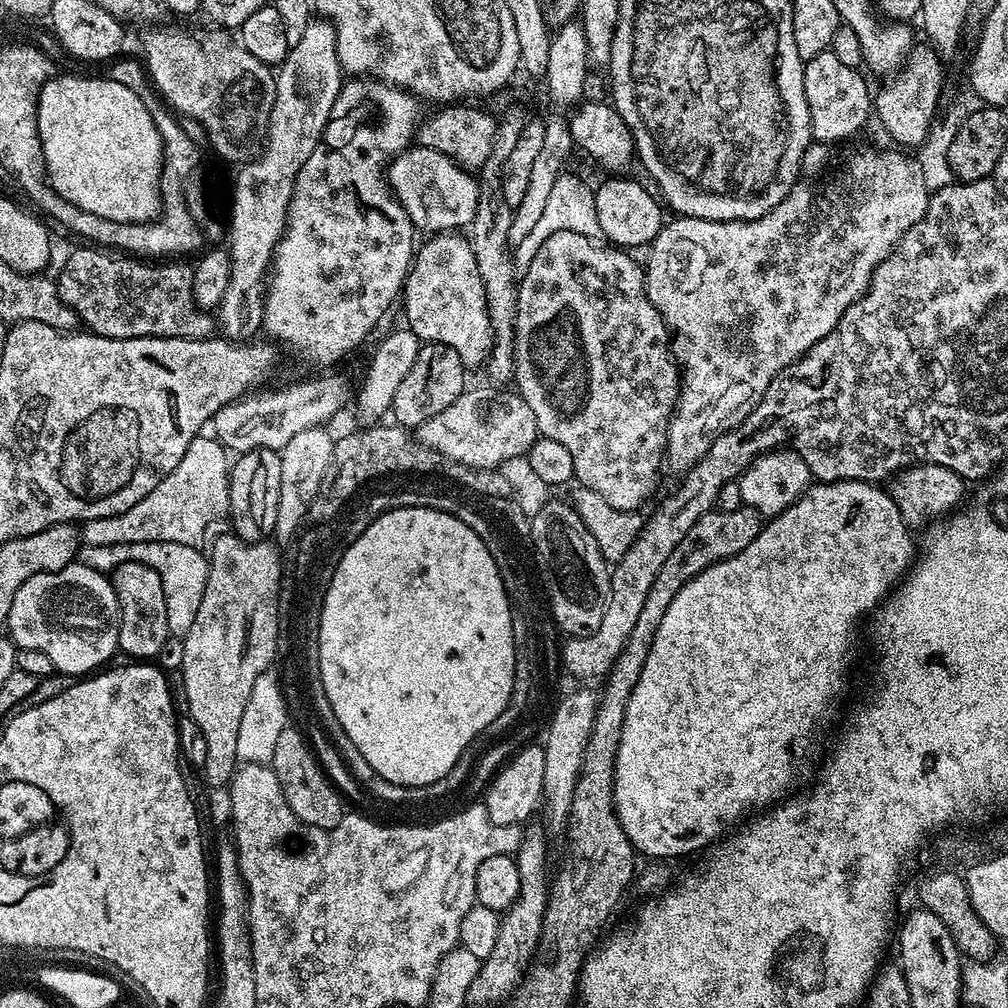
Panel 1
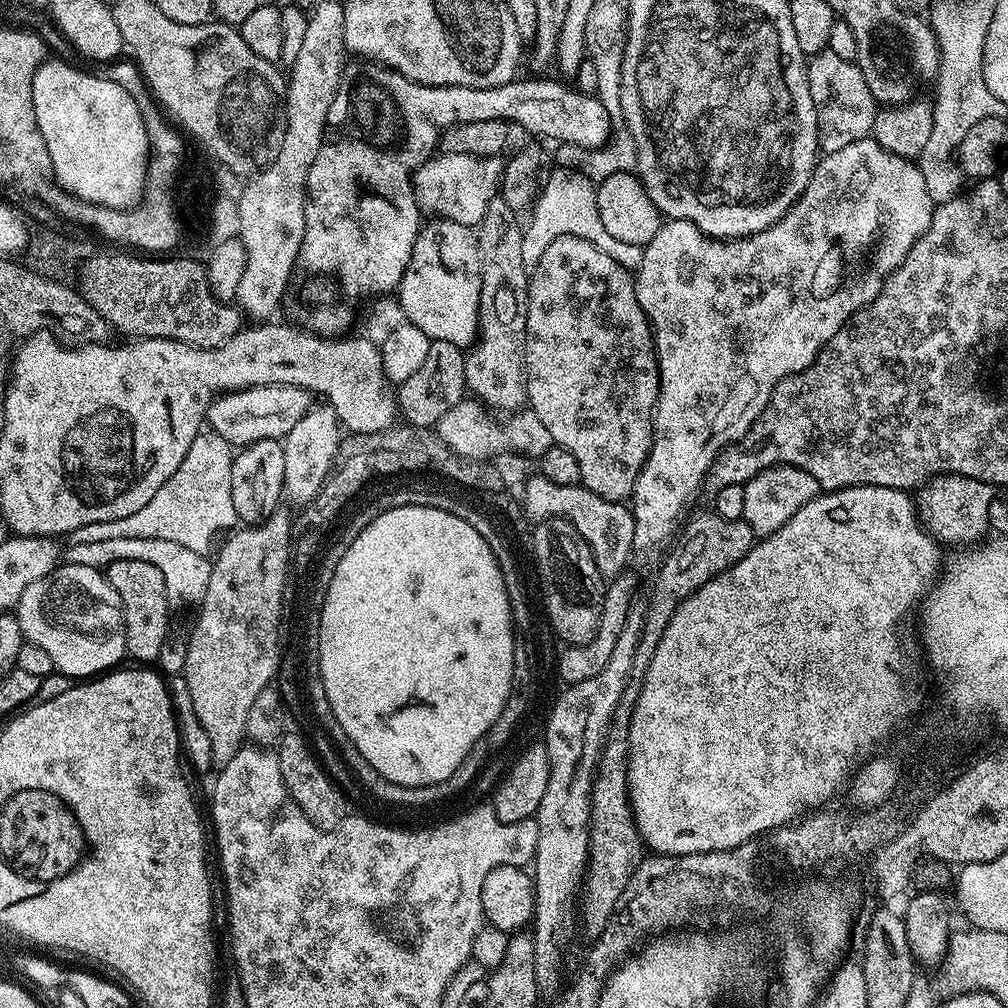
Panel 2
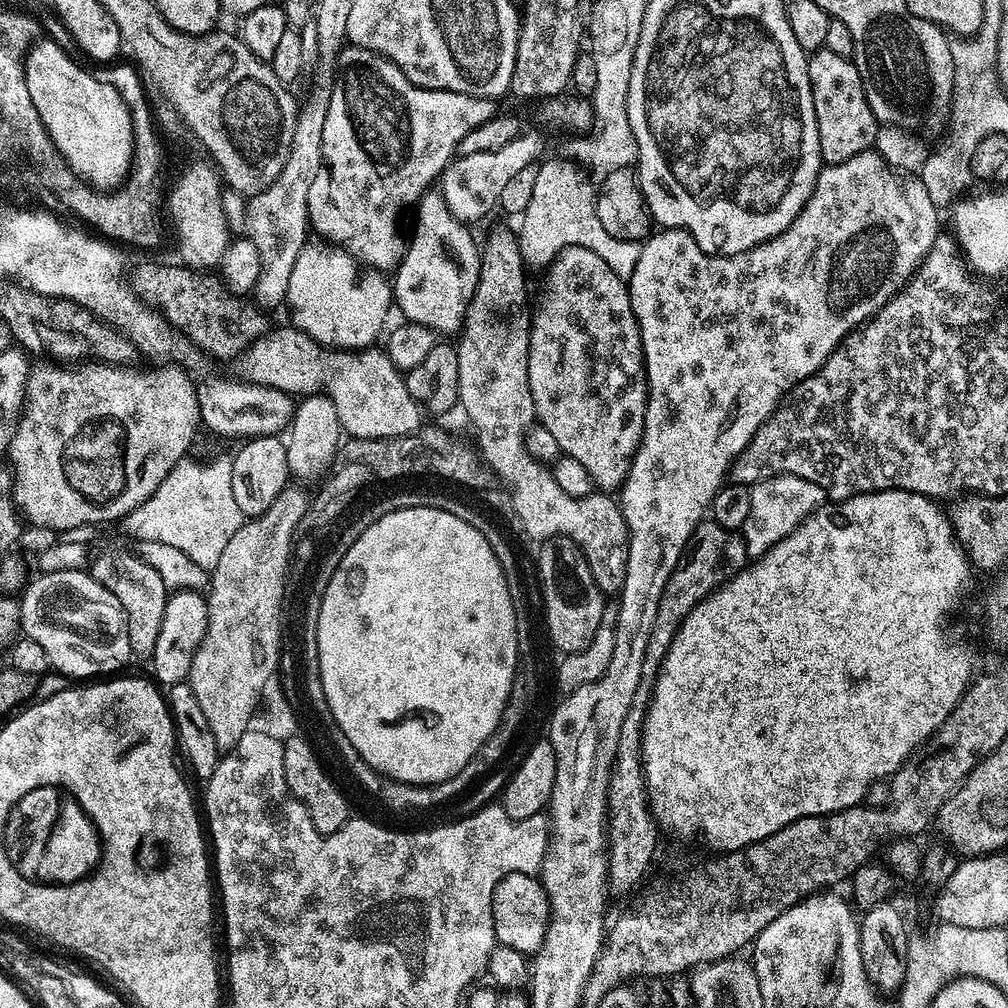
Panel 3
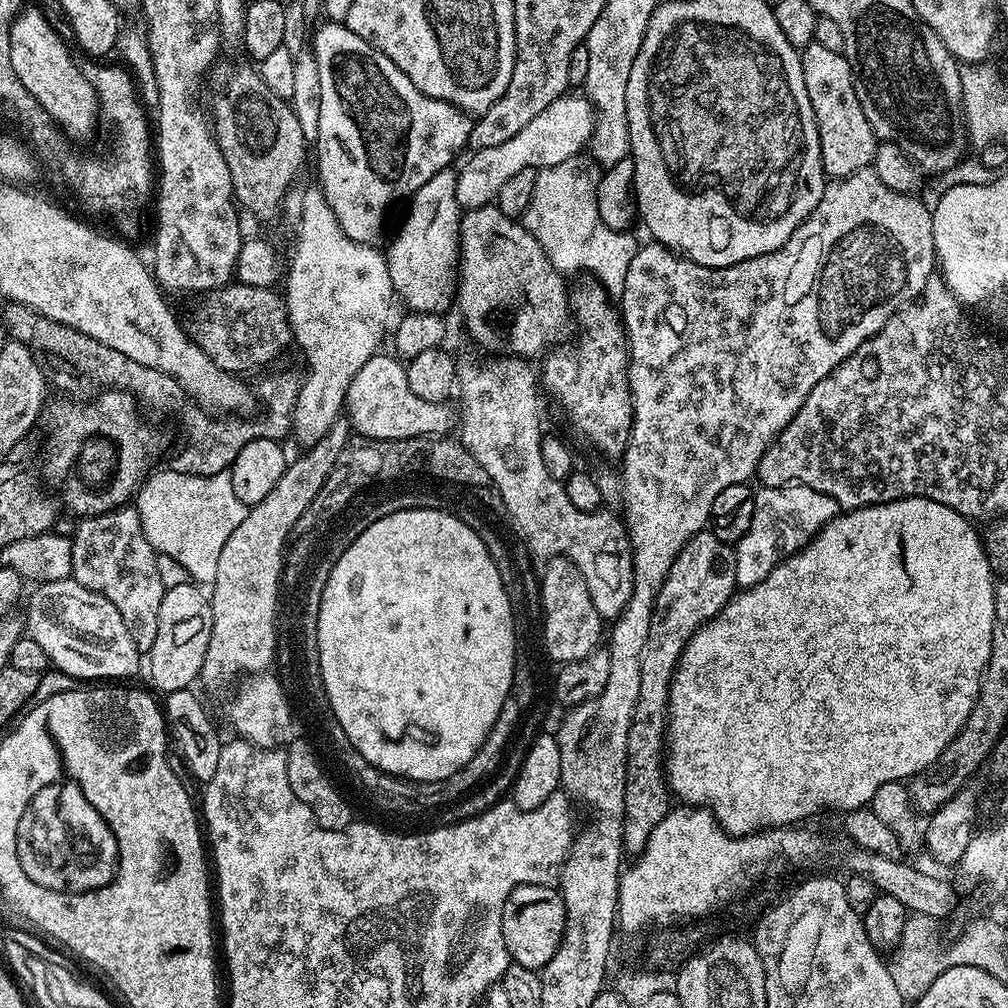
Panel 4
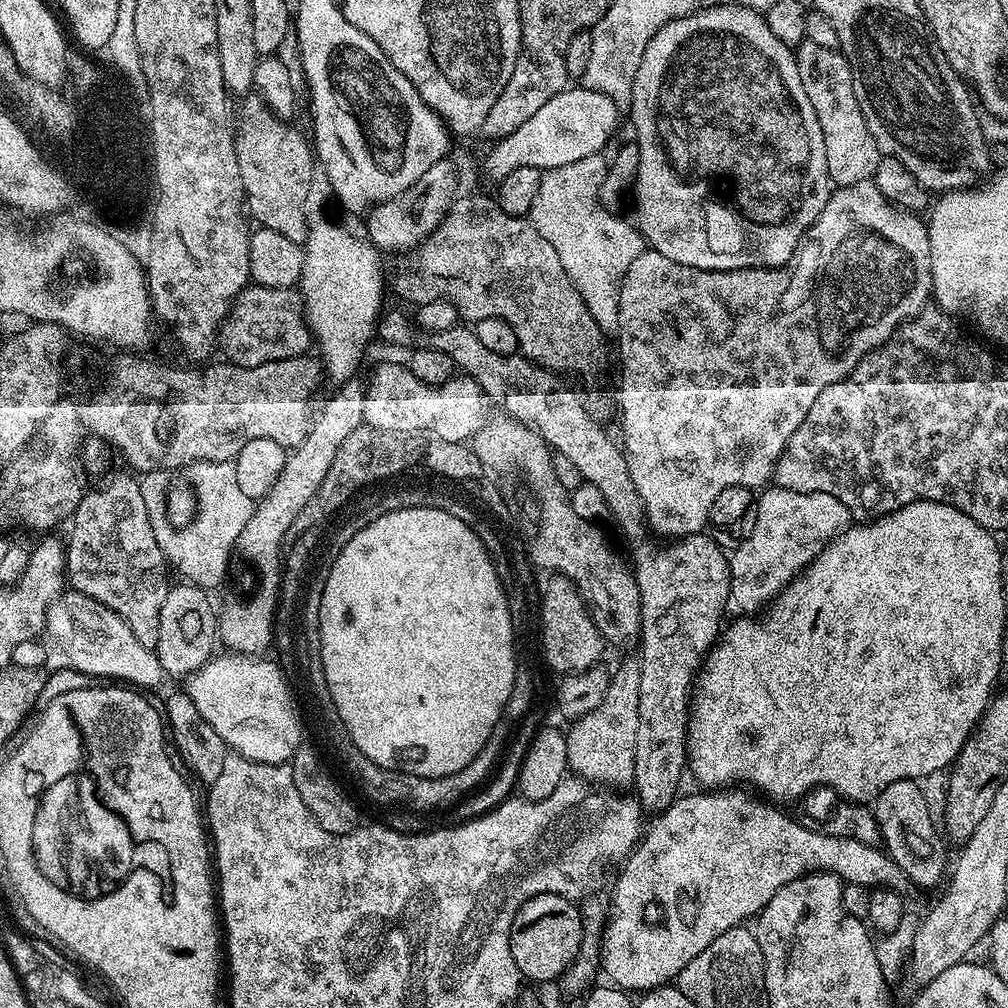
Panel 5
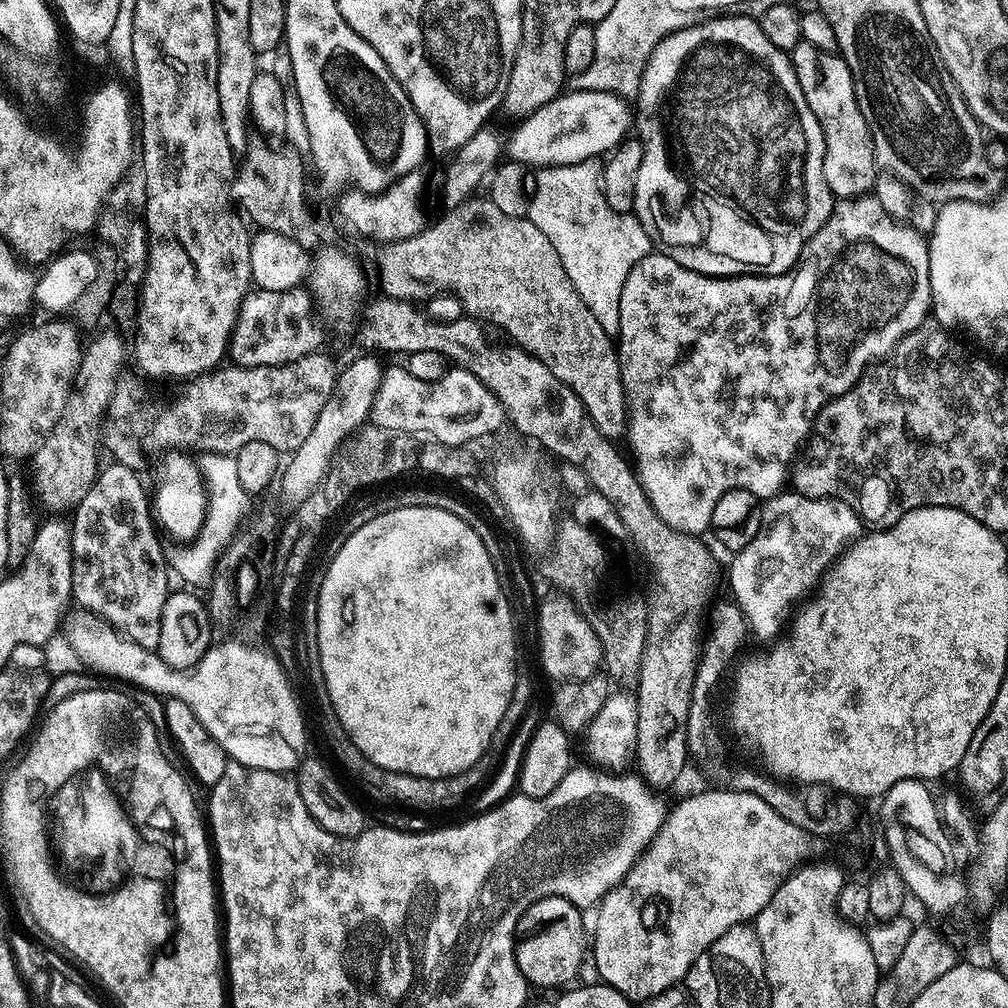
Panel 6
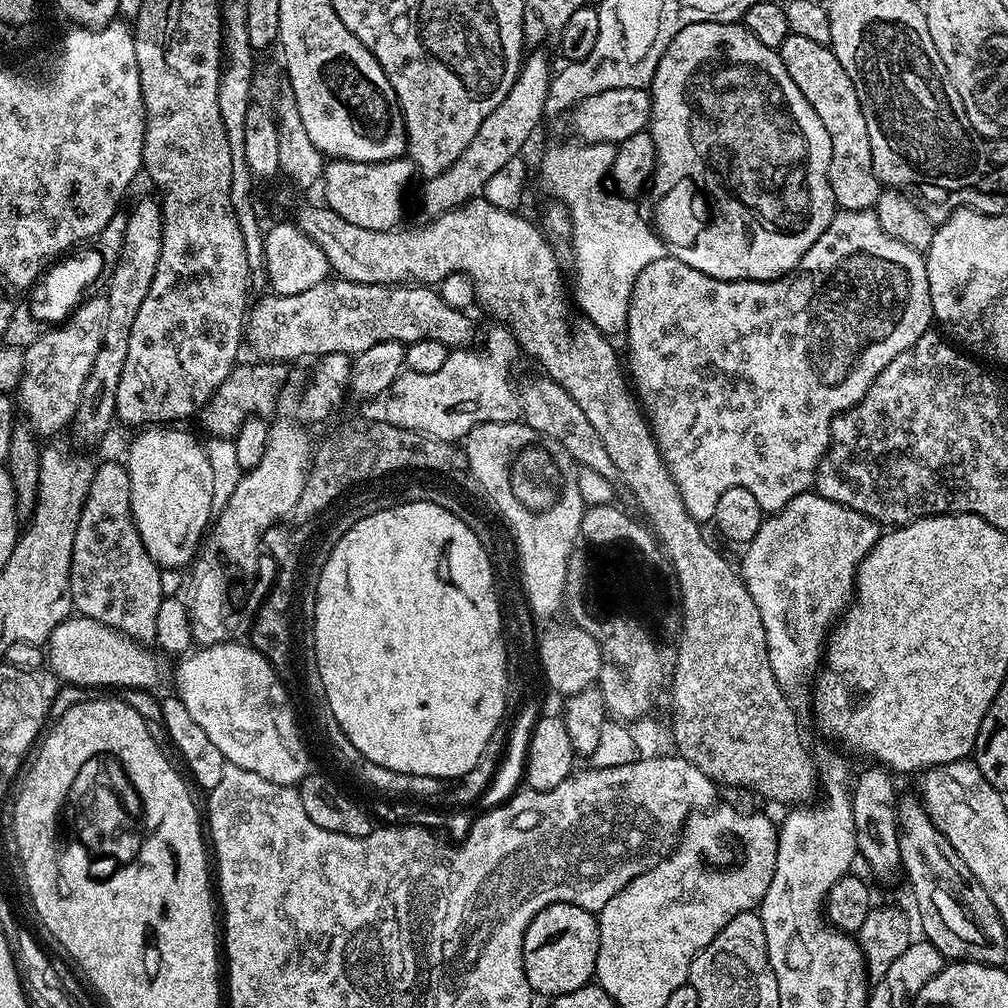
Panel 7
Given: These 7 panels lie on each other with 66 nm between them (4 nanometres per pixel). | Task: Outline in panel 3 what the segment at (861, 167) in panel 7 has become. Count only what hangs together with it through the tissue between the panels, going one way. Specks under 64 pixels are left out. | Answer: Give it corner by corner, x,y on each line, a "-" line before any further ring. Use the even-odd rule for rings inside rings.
822,47
808,56
808,77
818,122
821,161
824,164
838,164
854,158
856,154
869,151
875,145
878,125
874,110
870,110
870,102
866,102
862,78
851,59

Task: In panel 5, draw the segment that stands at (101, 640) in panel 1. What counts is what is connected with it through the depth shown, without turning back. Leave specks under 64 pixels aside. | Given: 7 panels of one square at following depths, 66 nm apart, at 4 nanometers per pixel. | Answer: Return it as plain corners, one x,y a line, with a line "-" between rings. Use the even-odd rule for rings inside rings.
65,590
48,607
46,632
56,639
65,658
88,676
117,676
120,679
117,681
127,682
140,690
156,688
160,683
165,683
166,677
155,651
142,646
142,642
130,634
130,628
122,622
122,618
118,618
118,614
80,592

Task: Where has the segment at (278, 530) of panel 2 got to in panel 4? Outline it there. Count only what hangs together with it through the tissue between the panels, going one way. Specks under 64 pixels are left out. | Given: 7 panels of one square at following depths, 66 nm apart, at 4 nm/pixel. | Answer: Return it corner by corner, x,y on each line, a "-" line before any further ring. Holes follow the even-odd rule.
339,418
330,426
329,432
312,448
301,451
296,461
289,463
284,469
282,478
278,478
274,490
262,498
262,502
249,507
246,518
242,518
238,530
230,534
226,546
222,546
222,554
218,557
218,578
210,586
212,601
212,629
210,630
210,646
206,648
206,662
202,662
200,680
216,688
235,676
245,674
264,674
273,667
277,659
277,625
278,605
282,600
281,576
284,573
285,551
288,532
301,518
302,512
313,502
315,496
323,488
338,462
338,456
350,441
350,424
347,419

